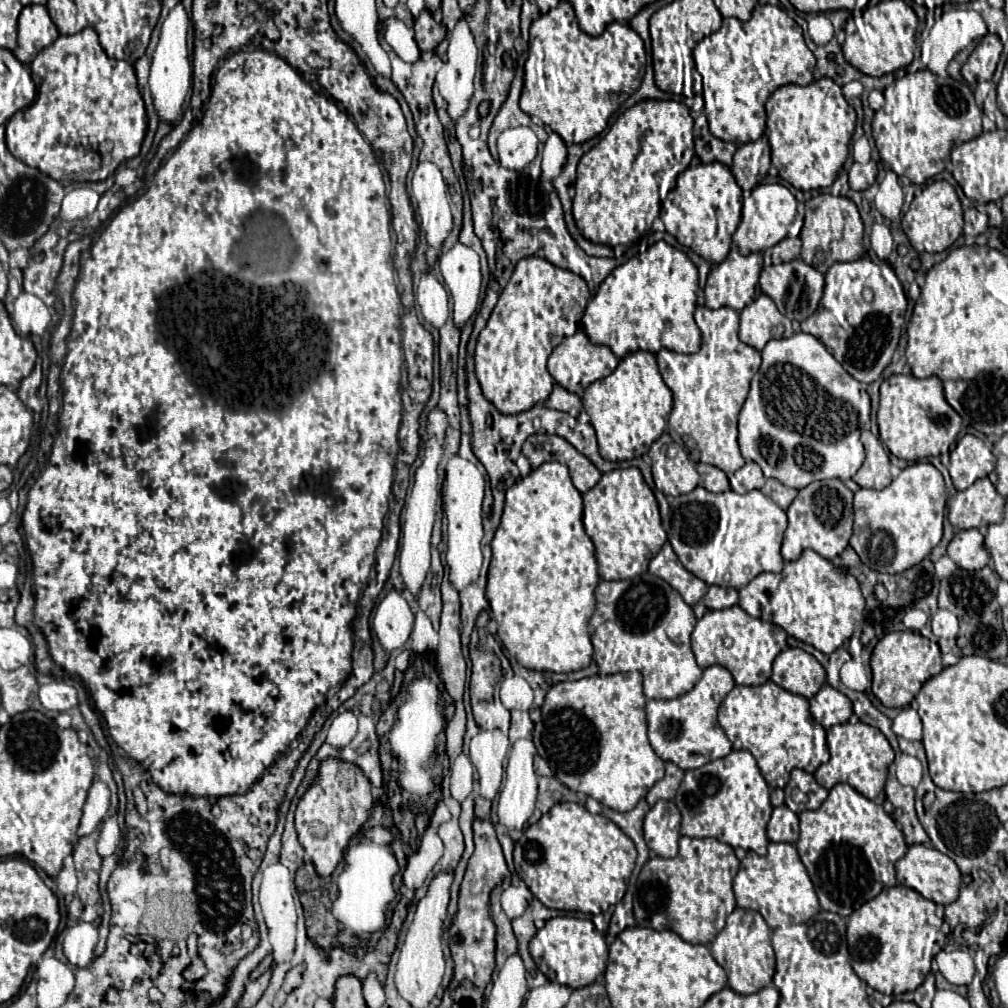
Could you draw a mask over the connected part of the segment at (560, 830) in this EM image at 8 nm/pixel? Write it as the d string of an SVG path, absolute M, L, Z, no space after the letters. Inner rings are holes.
M576 802L552 806L550 812L522 834L514 848L518 876L546 908L594 915L620 902L636 859L634 842L612 820L602 814L590 814Z

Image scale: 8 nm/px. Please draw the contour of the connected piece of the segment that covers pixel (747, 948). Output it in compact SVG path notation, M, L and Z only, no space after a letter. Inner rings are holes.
M736 908L728 916L726 926L714 938L714 942L710 944L710 950L712 950L712 956L716 958L716 962L726 970L728 984L734 992L754 994L768 986L768 978L772 984L776 962L774 962L774 950L770 944L770 936L772 936L772 930L768 928L768 924L764 922L760 912Z

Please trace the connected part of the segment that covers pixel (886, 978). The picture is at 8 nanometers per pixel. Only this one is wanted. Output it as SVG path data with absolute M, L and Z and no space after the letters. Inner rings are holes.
M906 886L884 888L848 918L846 940L852 968L860 980L882 994L898 996L916 990L930 972L932 958L944 948L946 936L940 928L942 920L936 916L936 904L932 900Z

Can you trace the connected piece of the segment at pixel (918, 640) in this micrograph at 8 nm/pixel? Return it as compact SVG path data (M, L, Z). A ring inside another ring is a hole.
M904 630L904 632L890 632L886 634L872 652L872 692L876 698L888 708L904 708L910 706L920 688L932 676L938 676L944 670L940 648L936 642L924 638L920 632Z

